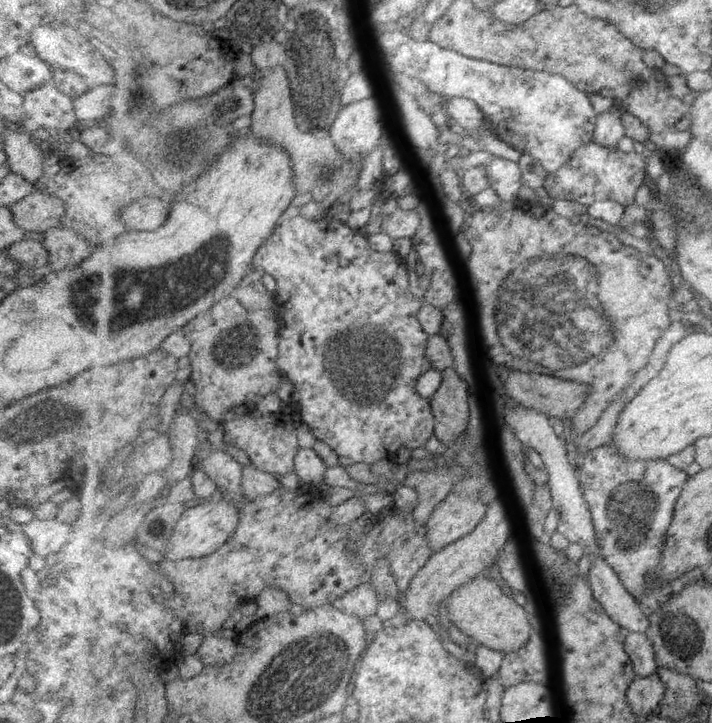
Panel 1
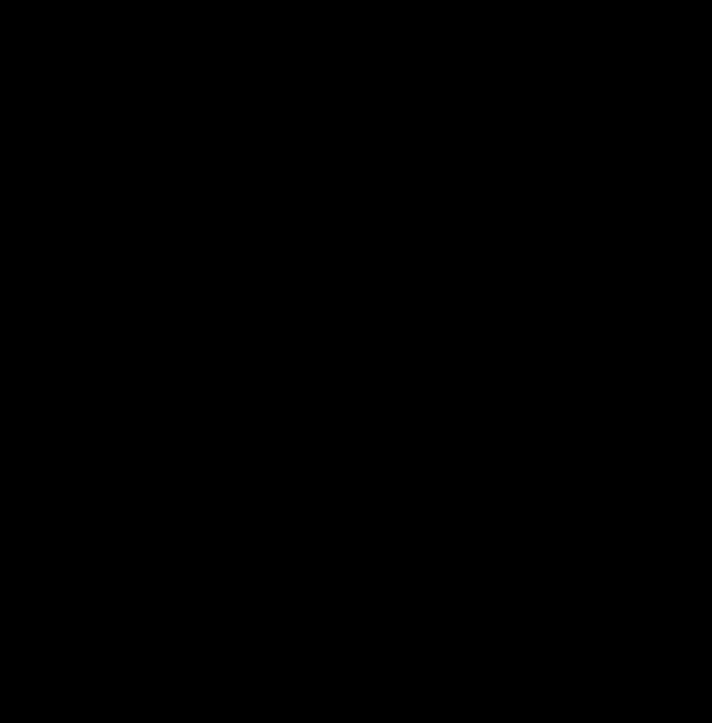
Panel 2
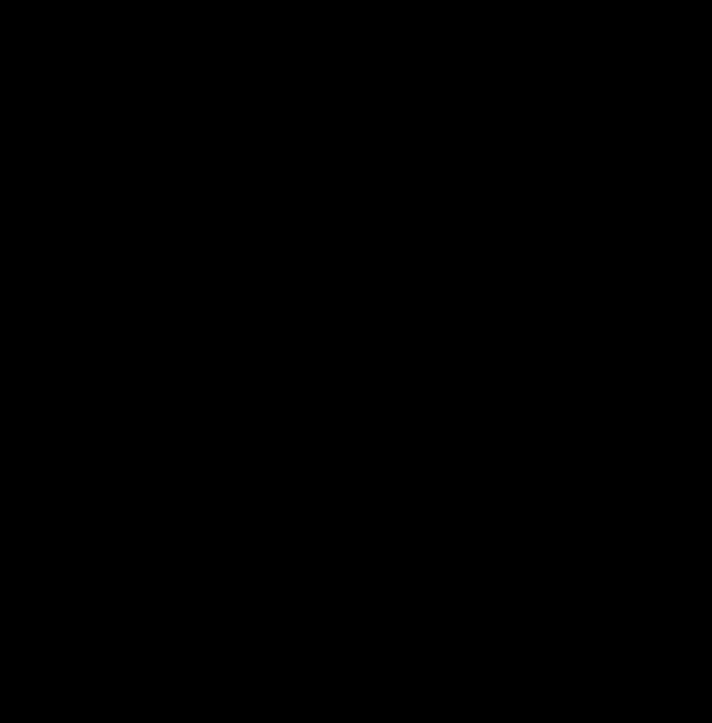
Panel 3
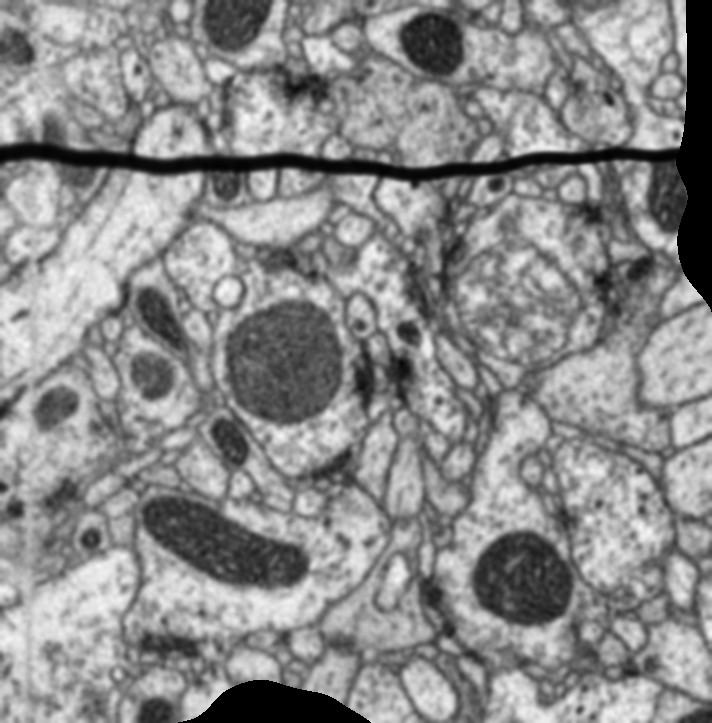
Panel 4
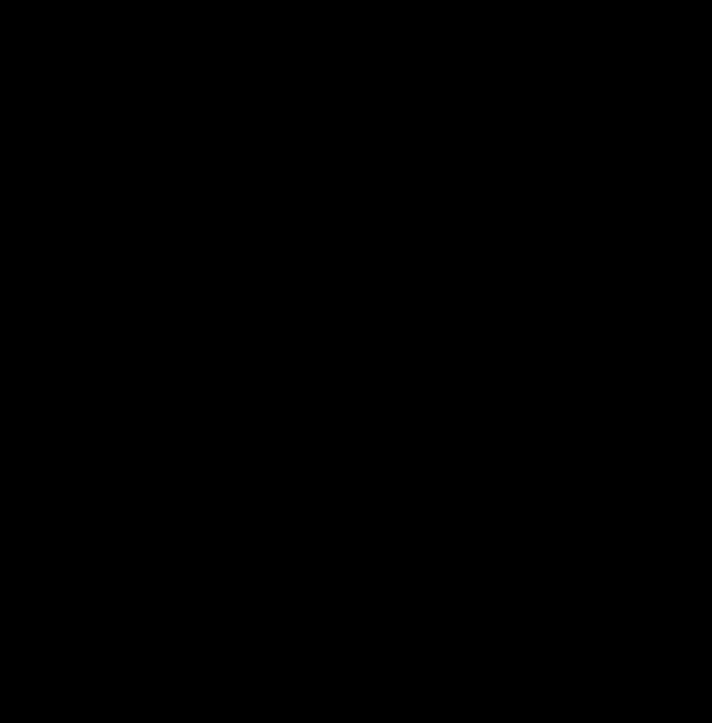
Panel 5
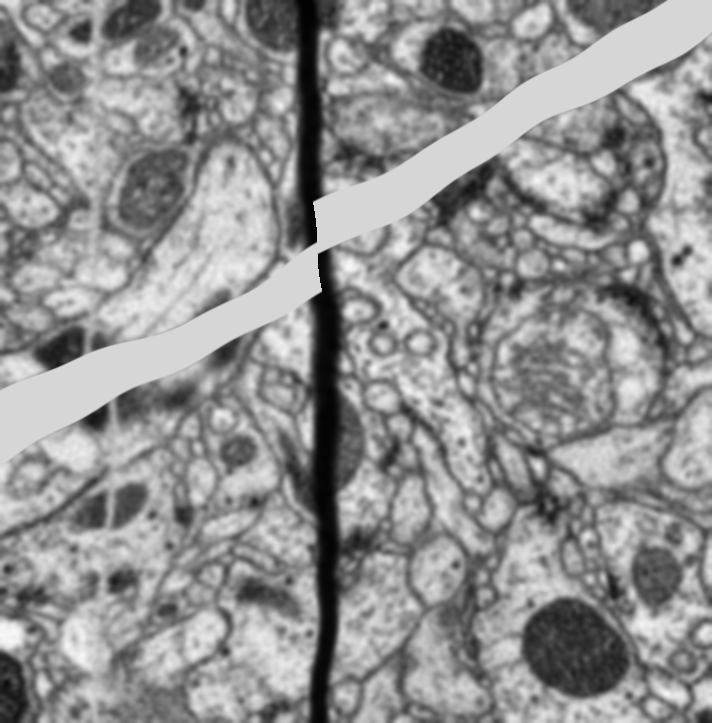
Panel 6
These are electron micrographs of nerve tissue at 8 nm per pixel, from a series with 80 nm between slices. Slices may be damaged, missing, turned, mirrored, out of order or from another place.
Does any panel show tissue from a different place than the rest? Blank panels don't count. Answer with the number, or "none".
none

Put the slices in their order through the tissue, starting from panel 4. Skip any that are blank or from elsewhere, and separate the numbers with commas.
4, 6, 1

